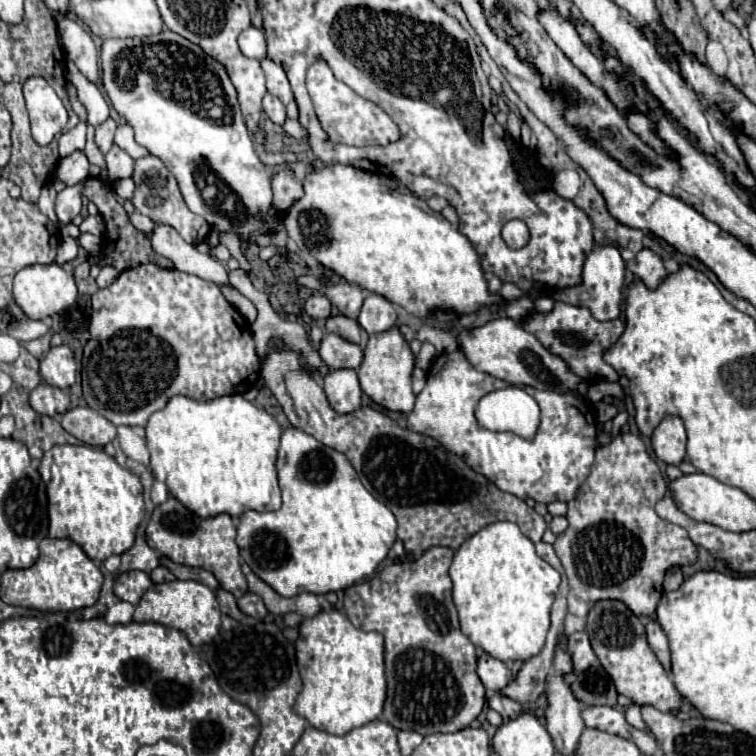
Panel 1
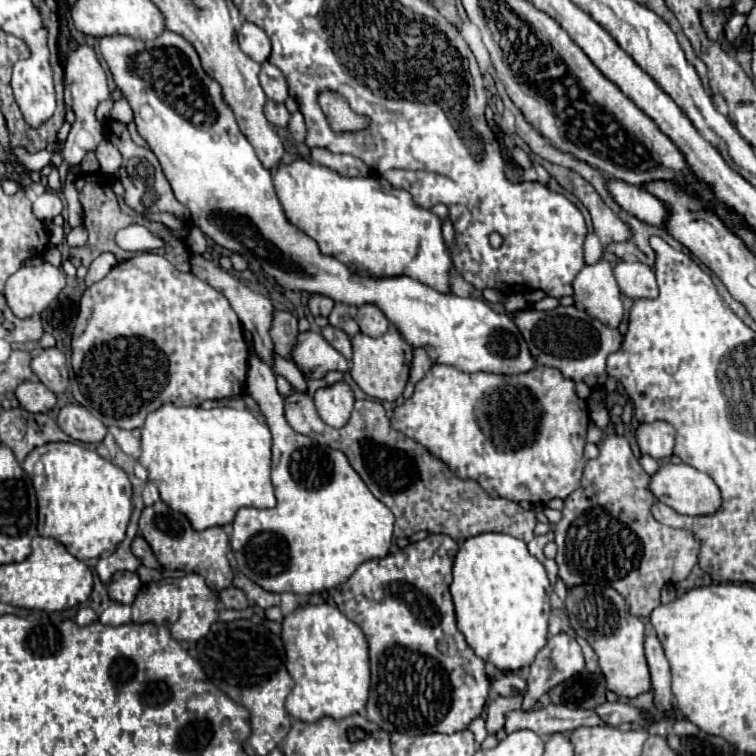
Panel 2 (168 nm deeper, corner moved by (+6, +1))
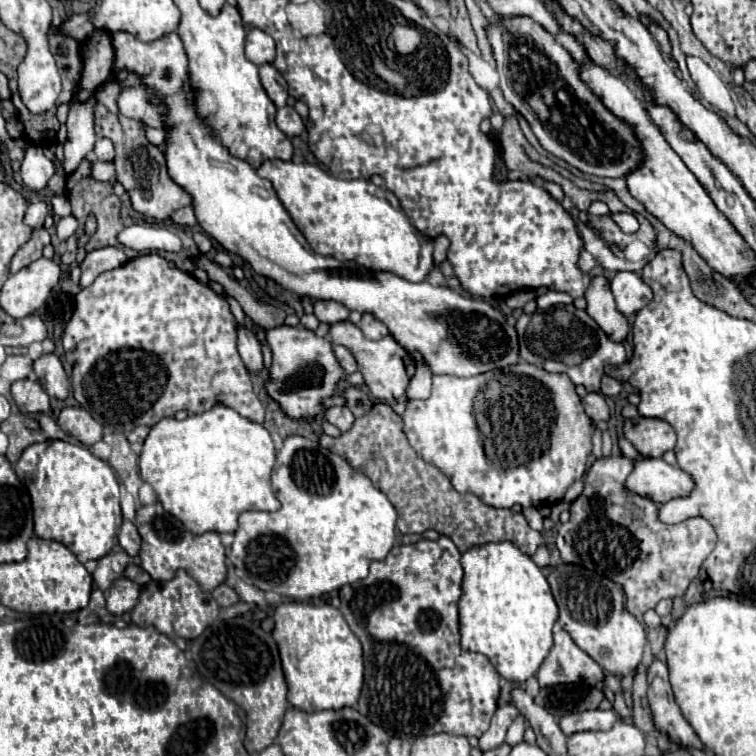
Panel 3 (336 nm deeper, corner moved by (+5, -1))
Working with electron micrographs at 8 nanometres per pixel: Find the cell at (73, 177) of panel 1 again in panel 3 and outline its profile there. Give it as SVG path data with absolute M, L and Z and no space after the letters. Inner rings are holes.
M89 98L87 102L69 104L69 118L67 118L67 142L63 144L65 148L65 160L63 168L65 172L73 172L79 162L91 154L93 144L97 140L95 130L93 130L93 110L95 110L95 100Z

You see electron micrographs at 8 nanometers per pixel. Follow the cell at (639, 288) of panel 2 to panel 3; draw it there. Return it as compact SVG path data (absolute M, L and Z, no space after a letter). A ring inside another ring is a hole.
M617 272L617 276L609 284L615 306L623 316L631 316L639 312L643 306L647 306L653 298L651 288L637 276L635 272Z

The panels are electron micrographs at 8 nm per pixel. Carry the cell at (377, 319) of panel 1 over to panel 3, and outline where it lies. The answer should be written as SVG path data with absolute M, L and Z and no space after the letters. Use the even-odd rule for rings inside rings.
M363 314L363 320L361 320L359 328L363 330L365 338L369 338L369 340L381 340L381 338L385 338L389 334L387 326L383 322L375 320L371 314Z

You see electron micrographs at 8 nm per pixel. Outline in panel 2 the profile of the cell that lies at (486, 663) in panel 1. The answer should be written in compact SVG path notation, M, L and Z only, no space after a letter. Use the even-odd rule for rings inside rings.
M502 672L500 676L488 676L488 678L490 678L490 690L496 694L510 696L526 692L526 680L514 672Z

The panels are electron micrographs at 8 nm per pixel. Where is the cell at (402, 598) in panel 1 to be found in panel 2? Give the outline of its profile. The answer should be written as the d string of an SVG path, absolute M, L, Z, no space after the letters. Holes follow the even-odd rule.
M430 534L404 550L364 562L348 582L336 590L334 602L338 610L362 628L370 646L372 686L366 704L366 718L390 734L398 730L404 730L410 736L422 736L426 730L454 734L464 730L484 710L490 690L484 660L472 652L464 634L456 628L454 606L448 590L452 584L452 558L456 552L458 544L450 536Z

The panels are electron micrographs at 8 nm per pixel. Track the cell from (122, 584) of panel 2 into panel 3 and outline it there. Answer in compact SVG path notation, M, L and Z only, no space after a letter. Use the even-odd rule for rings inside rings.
M121 576L111 584L107 592L107 610L115 616L123 616L125 612L133 610L137 598L139 598L139 584Z

